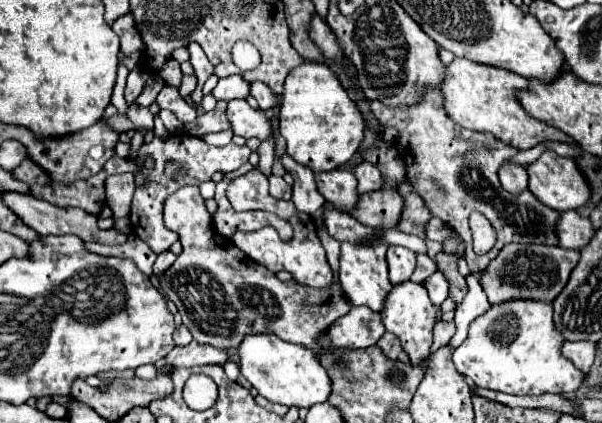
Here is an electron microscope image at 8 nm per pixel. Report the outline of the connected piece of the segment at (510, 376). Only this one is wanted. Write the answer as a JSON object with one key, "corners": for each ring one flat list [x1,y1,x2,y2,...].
{"corners":[[509,300,501,306,491,306,487,314,479,316,471,328,467,340,453,352,453,364,455,368,469,376,477,386,499,390,505,394,515,396,539,396,543,392,553,394,573,394,577,392,585,382,585,372,579,370,571,360,567,360,561,354,563,336,553,326,553,306,549,302,537,302,537,300]]}

